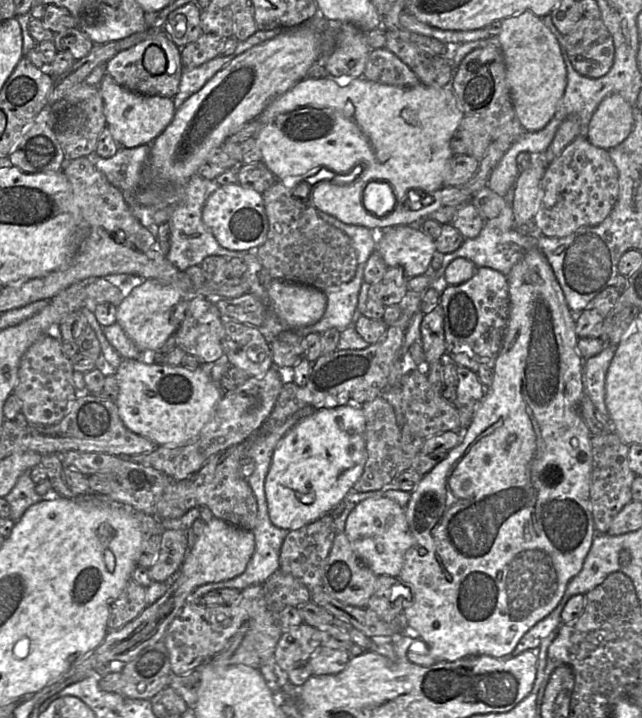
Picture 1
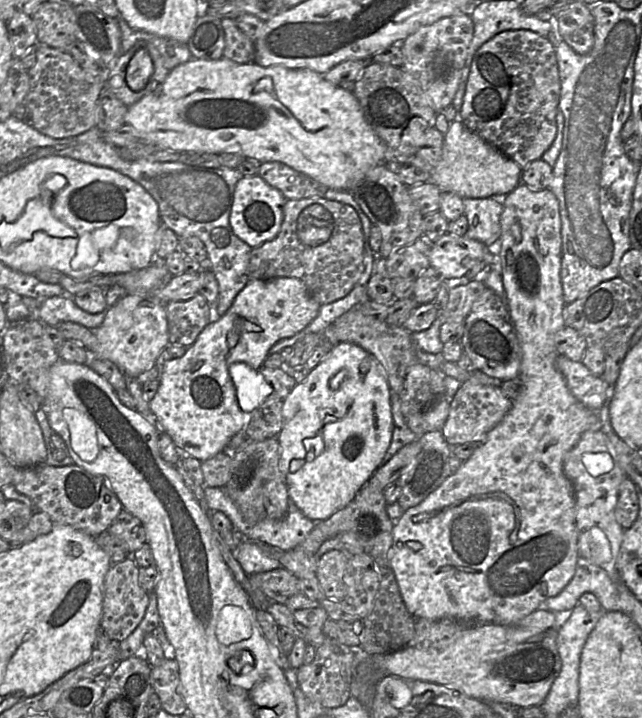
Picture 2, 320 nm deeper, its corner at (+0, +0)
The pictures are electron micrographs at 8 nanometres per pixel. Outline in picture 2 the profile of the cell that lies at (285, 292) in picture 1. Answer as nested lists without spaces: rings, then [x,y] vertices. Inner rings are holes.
[[[298,278],[249,279],[228,311],[217,321],[210,322],[182,357],[173,358],[164,365],[159,388],[149,402],[149,408],[156,416],[161,430],[172,438],[178,449],[201,462],[223,452],[230,439],[246,427],[250,420],[250,412],[242,411],[238,405],[229,366],[244,363],[254,370],[260,370],[270,348],[278,341],[303,330],[318,315],[320,306]]]

